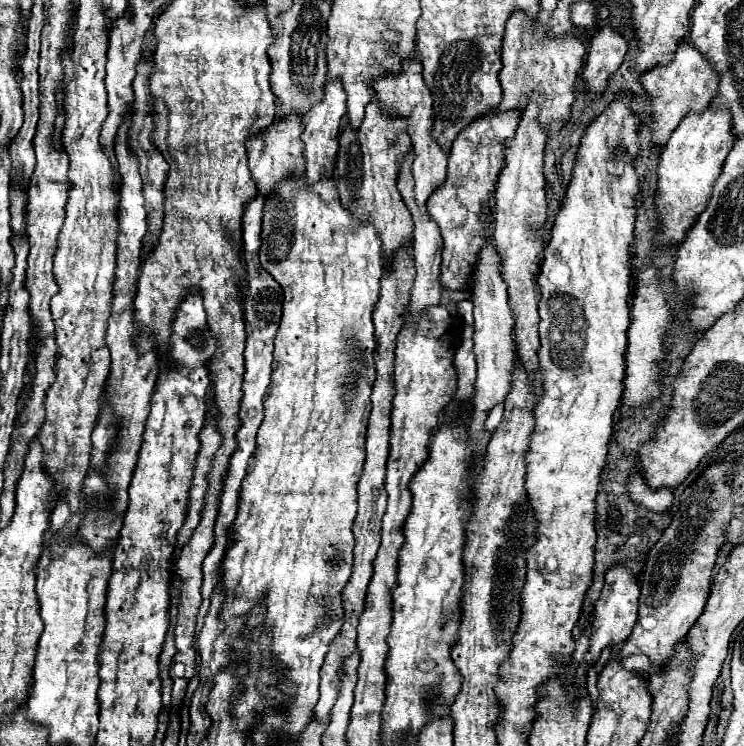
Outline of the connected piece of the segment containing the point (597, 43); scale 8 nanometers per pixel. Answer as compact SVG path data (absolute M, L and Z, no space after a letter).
M602 28L590 42L584 80L590 96L598 96L604 92L606 80L618 70L628 50L628 42L616 28Z

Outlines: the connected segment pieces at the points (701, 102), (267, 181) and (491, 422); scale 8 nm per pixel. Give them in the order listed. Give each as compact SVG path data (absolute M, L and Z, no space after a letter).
M682 40L678 42L678 48L668 64L660 64L642 72L640 80L652 100L652 142L662 146L668 142L672 130L680 124L688 110L704 110L708 102L712 102L720 84L720 74L716 74L716 66L712 66L712 62L708 62L700 50L694 50L692 42Z
M292 112L286 116L276 116L272 126L264 130L264 134L256 134L256 138L248 138L248 164L252 178L258 184L258 190L266 196L274 190L274 184L280 178L286 178L290 174L302 174L304 170L304 148L300 134L304 130L304 120L300 114Z
M496 404L496 408L492 408L488 412L488 418L486 418L486 424L484 424L484 432L492 434L502 422L502 404Z

